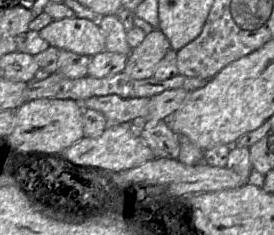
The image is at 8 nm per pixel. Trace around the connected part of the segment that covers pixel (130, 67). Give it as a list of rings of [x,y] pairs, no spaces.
[[[154,29],[128,55],[123,72],[135,80],[151,78],[157,64],[171,49],[167,37],[158,29]]]

